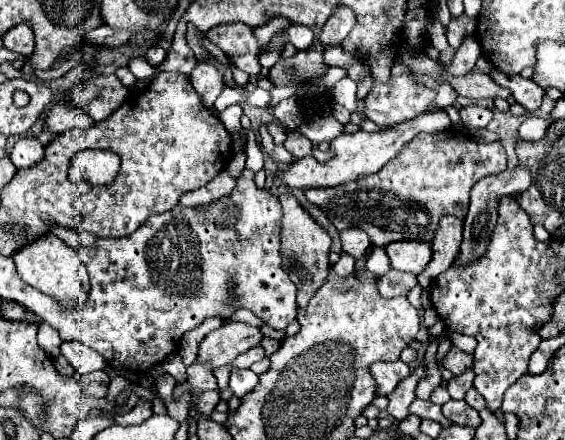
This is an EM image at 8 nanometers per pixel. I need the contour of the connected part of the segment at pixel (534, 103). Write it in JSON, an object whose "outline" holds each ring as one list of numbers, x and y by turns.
{"outline":[[492,66,490,76,494,78,496,84,500,84,502,88,508,88,512,92,512,96,516,98,516,102,522,104,528,112,534,112,534,110,540,108,544,90,538,88,536,82,532,82,528,78,522,78,522,76,516,76,516,74,504,74,494,66]]}

